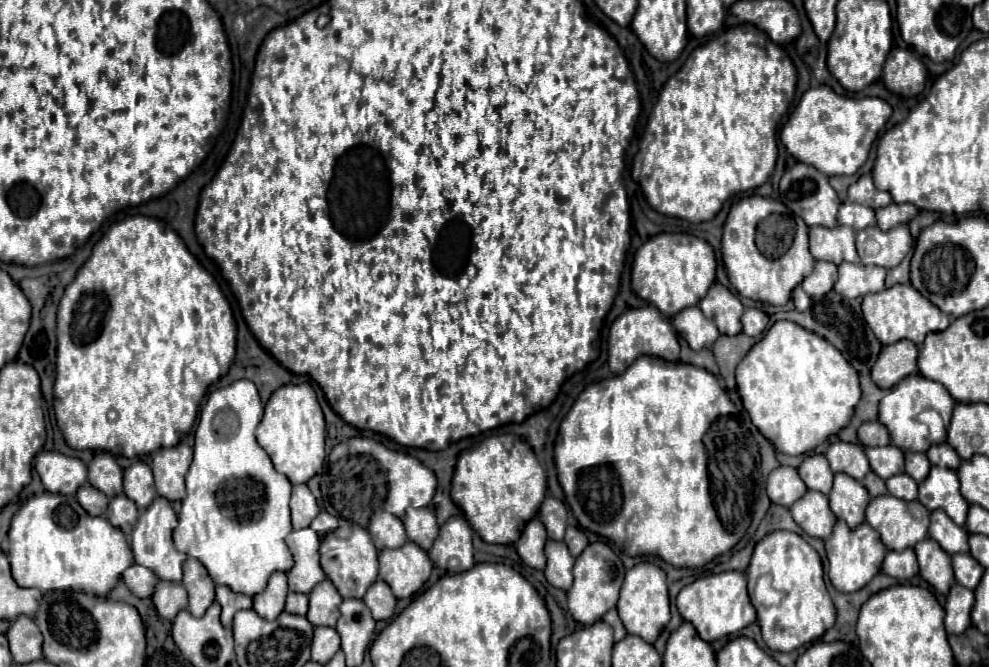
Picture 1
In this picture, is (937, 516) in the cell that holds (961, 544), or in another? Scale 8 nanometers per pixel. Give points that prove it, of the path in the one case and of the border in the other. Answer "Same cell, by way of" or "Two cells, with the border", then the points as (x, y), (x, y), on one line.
Same cell, by way of (956, 536)

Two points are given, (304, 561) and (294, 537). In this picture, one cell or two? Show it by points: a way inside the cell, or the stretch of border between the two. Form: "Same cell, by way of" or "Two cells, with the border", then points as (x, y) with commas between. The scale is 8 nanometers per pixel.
Same cell, by way of (303, 548)

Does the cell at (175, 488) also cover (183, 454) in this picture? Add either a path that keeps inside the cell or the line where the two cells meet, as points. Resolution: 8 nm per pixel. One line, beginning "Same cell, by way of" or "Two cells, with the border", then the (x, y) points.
Same cell, by way of (172, 473), (177, 467)

